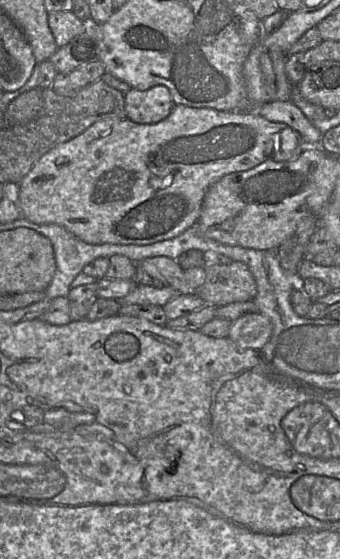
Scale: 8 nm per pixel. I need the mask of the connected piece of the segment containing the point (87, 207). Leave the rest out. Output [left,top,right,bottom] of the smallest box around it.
[19,105,307,245]

